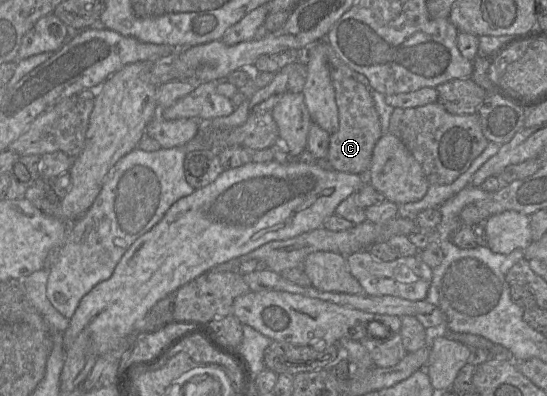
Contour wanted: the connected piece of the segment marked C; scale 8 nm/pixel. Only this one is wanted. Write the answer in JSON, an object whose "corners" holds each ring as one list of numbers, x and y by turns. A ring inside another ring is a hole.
{"corners":[[331,69,331,81,338,107,339,129,329,137,327,164,338,172,361,174,368,171,374,147,382,137,380,118,372,90,339,70]]}

